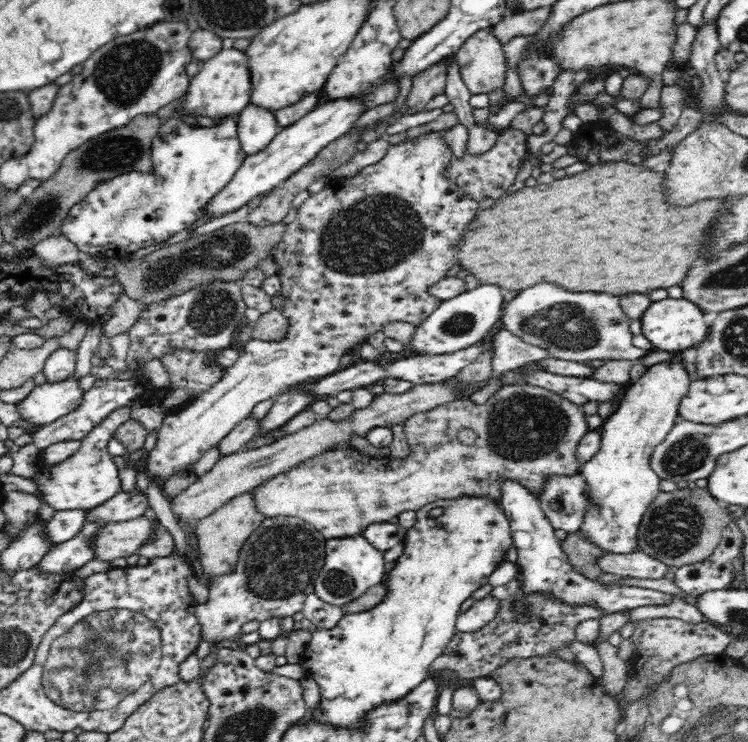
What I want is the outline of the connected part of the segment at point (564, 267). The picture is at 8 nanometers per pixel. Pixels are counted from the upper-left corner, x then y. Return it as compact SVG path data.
M630 161L590 165L582 174L554 179L549 184L525 186L506 193L489 208L480 209L453 248L455 264L474 276L482 286L490 284L506 292L520 292L528 286L550 282L568 292L596 292L612 296L648 294L654 288L674 286L684 278L684 272L698 258L704 230L727 200L718 198L702 202L688 210L670 208L662 198L660 172L644 170Z

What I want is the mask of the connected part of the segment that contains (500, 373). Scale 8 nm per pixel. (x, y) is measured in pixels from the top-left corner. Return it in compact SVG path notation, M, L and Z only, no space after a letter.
M497 329L492 342L495 354L491 362L491 379L482 389L470 395L469 400L476 404L486 403L501 388L507 373L551 357L548 350L527 344L506 329Z

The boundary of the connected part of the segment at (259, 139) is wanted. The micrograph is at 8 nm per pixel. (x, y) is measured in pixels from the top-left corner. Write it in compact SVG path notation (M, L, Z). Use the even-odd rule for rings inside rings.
M247 104L236 116L239 141L248 155L262 150L278 134L278 124L272 109Z

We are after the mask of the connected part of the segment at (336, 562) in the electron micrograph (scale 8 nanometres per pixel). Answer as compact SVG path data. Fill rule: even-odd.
M363 535L353 537L331 538L325 542L325 563L316 580L315 595L328 605L342 607L361 597L371 586L384 582L387 572L384 571L383 552L372 546Z

